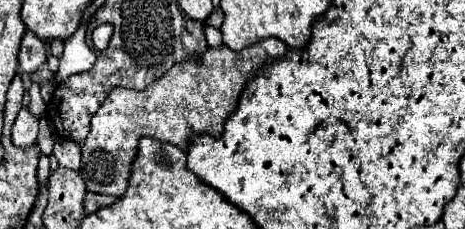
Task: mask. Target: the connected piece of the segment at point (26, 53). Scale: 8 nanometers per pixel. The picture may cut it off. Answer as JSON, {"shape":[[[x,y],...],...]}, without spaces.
{"shape":[[[31,31],[25,33],[23,41],[21,41],[21,51],[19,51],[19,65],[21,71],[25,73],[35,73],[43,63],[47,61],[47,53],[45,53],[45,45],[39,37],[35,37]]]}

